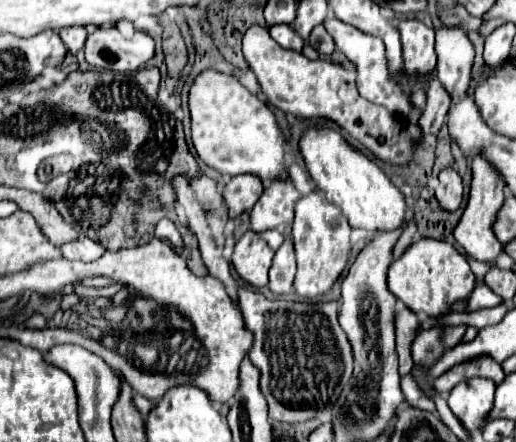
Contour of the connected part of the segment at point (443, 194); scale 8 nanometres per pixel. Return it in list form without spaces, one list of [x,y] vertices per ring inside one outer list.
[[[446,168],[440,172],[438,178],[440,178],[440,184],[436,188],[438,204],[448,212],[456,212],[462,202],[462,180],[458,172],[452,168]]]

